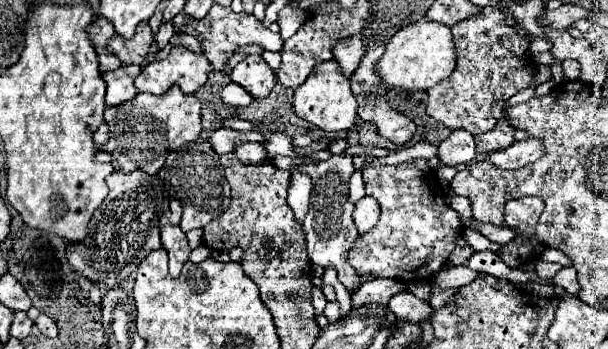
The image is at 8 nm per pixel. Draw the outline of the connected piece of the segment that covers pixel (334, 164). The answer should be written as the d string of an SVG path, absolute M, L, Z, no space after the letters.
M331 155L325 163L299 163L297 171L303 171L313 179L313 191L309 201L309 213L303 221L307 253L311 263L319 267L335 267L339 281L349 293L355 293L361 287L361 277L347 263L347 253L353 247L353 241L359 237L357 227L353 225L353 203L349 201L349 177L353 175L353 157L351 155Z

